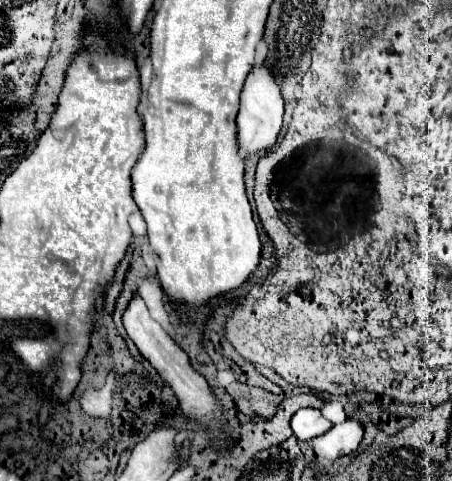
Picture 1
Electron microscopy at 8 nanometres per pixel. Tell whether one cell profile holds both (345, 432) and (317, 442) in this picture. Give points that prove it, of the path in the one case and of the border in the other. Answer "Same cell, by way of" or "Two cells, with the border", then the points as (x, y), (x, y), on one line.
Same cell, by way of (331, 439)

